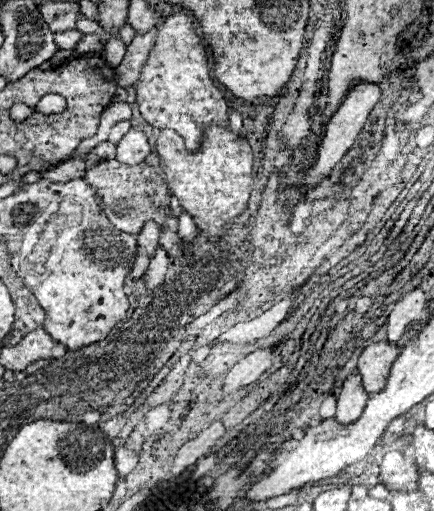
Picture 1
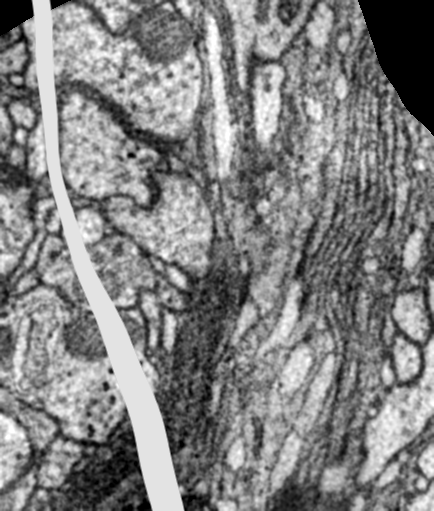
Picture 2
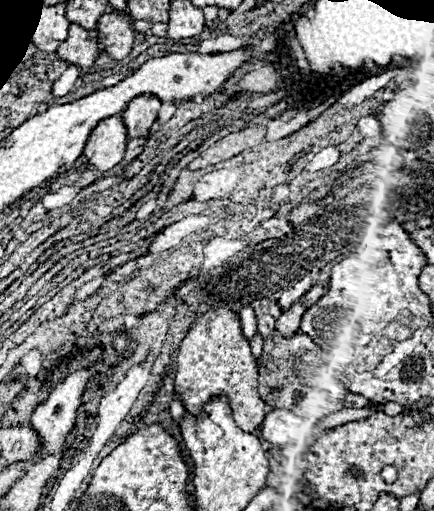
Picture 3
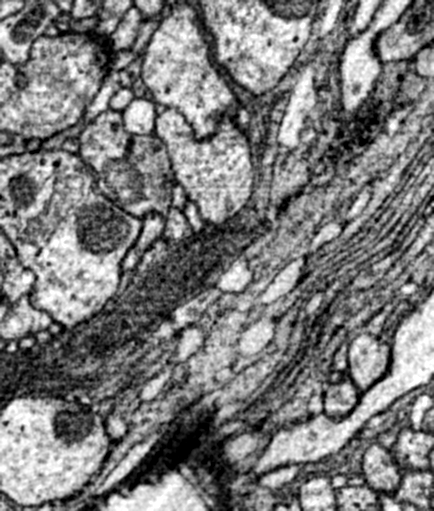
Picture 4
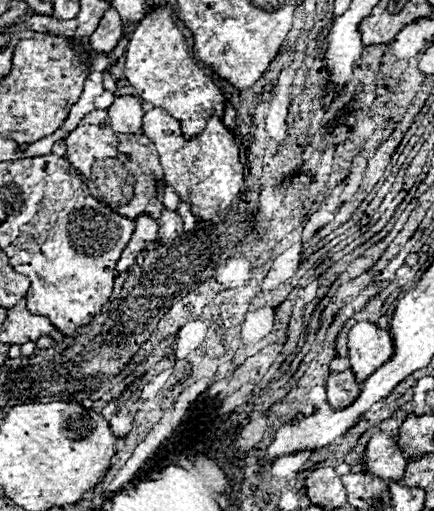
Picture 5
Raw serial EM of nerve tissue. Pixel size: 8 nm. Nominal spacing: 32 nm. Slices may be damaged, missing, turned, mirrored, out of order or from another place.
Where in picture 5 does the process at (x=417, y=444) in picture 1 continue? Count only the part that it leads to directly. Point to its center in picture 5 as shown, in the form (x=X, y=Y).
(x=415, y=441)

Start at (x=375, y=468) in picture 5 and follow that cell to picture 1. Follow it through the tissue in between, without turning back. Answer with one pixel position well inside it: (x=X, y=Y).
(x=398, y=472)

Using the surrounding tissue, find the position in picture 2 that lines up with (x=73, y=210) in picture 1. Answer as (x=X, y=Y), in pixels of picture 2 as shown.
(x=46, y=315)

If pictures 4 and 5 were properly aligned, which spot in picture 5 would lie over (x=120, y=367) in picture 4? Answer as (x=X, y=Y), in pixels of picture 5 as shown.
(x=120, y=367)

